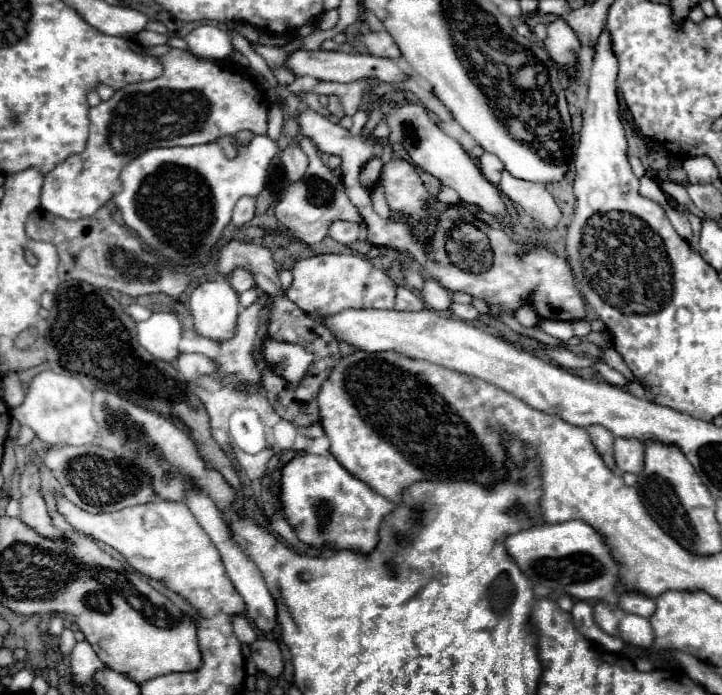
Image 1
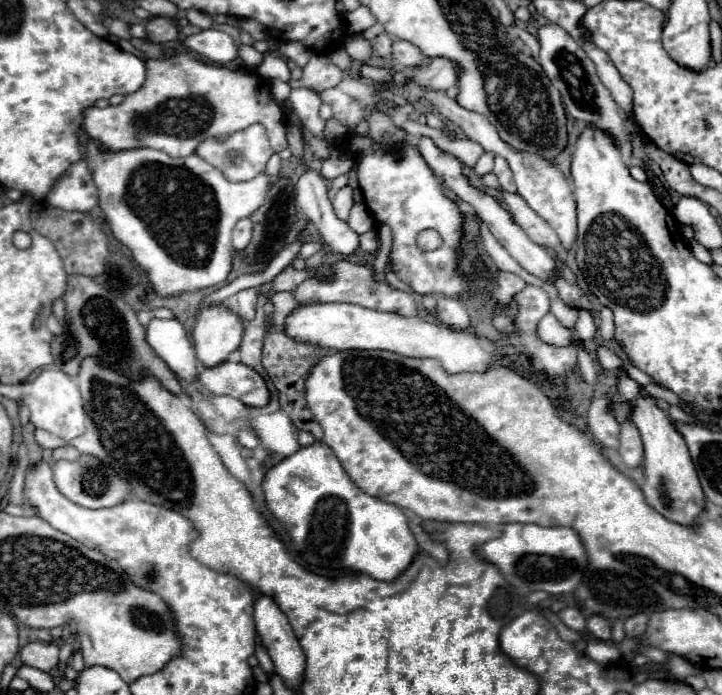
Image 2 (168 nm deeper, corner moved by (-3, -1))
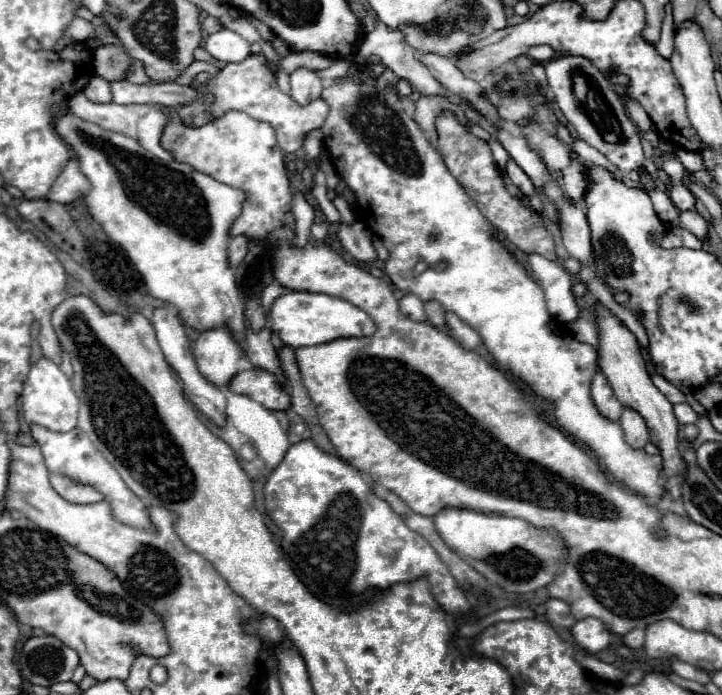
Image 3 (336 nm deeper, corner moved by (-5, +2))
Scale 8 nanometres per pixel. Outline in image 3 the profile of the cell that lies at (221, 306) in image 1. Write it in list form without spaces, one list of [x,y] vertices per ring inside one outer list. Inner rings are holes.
[[[229,327],[201,331],[193,349],[201,375],[213,385],[227,385],[239,371],[243,349]]]

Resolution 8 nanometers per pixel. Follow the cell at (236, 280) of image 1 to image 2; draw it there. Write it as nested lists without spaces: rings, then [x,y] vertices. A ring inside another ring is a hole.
[[[247,288],[247,290],[241,290],[239,294],[227,298],[223,304],[225,304],[229,310],[237,312],[237,316],[241,316],[243,322],[249,322],[249,320],[253,320],[253,316],[255,316],[257,296],[259,296],[259,294],[257,294],[255,288]]]

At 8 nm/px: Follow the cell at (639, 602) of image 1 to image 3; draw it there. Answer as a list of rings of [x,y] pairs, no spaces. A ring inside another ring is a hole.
[[[641,627],[631,629],[631,631],[623,637],[623,643],[625,643],[627,647],[631,647],[631,649],[639,649],[639,647],[643,645],[643,641],[645,641],[645,629],[641,629]]]

